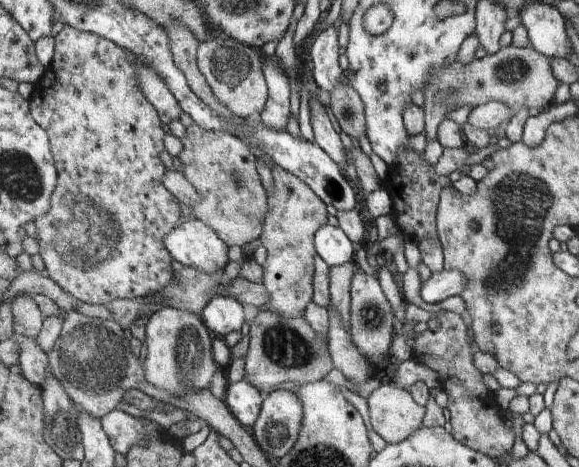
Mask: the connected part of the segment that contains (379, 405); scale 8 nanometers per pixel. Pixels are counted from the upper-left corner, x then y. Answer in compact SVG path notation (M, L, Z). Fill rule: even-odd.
M384 382L368 397L368 411L370 411L372 429L387 444L398 444L421 429L424 425L426 409L418 405L407 389L400 389L400 387L394 387L390 382Z

